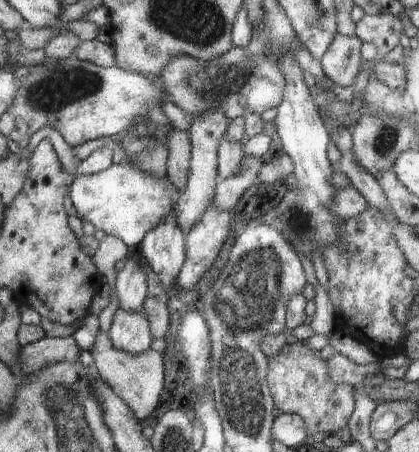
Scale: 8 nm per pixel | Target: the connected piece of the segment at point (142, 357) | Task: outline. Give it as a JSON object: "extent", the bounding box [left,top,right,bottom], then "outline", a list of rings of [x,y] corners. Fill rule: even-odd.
{"extent":[89,331,164,421],"outline":[[[100,331],[89,349],[94,359],[94,369],[116,395],[127,403],[138,420],[143,421],[156,409],[164,389],[163,354],[148,348],[139,354],[120,351],[113,346],[108,331]]]}

